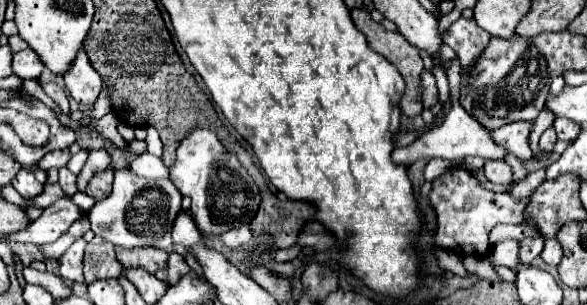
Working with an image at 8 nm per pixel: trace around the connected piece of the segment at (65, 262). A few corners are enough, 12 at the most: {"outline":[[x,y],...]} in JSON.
{"outline":[[79,238],[59,258],[59,276],[83,282],[85,240]]}

